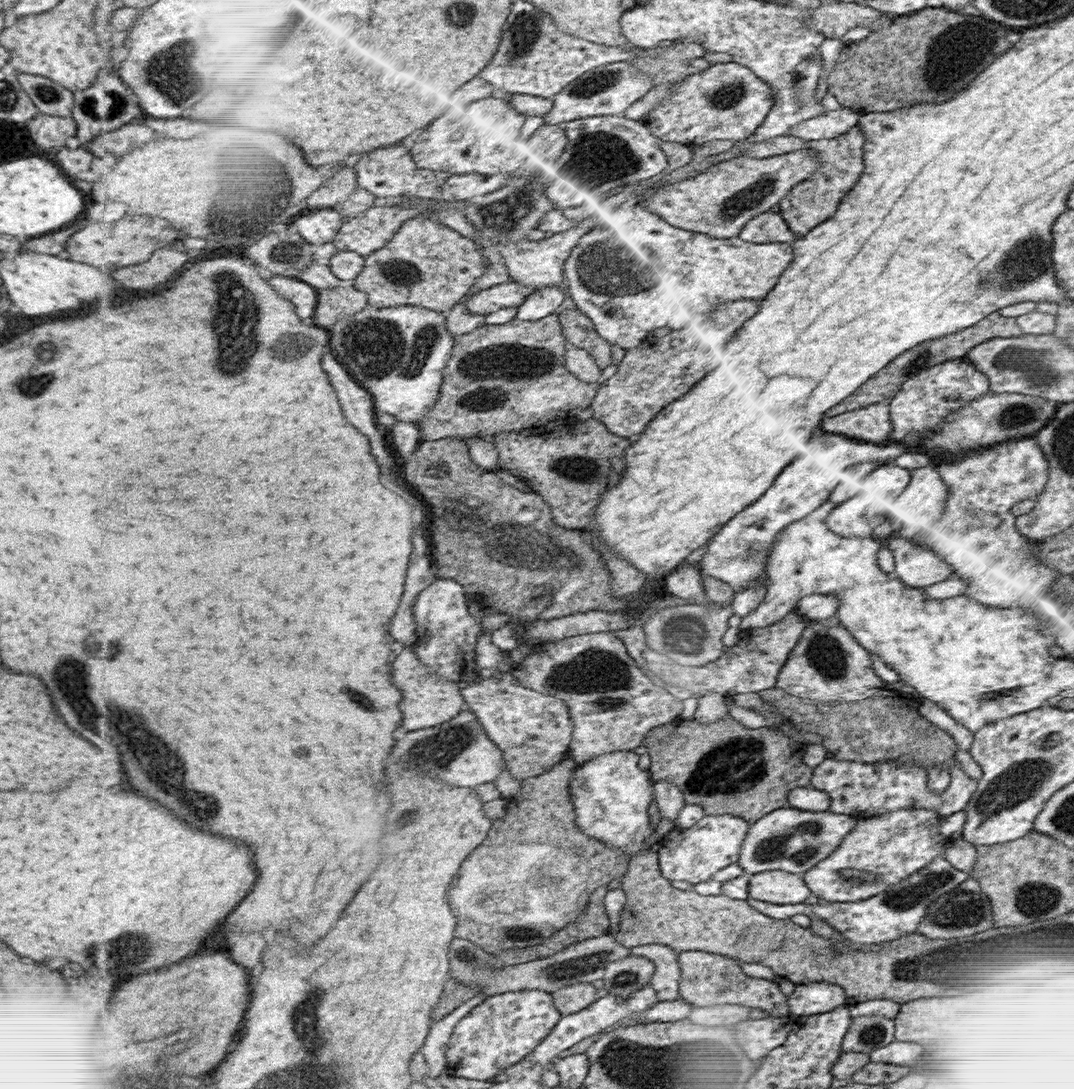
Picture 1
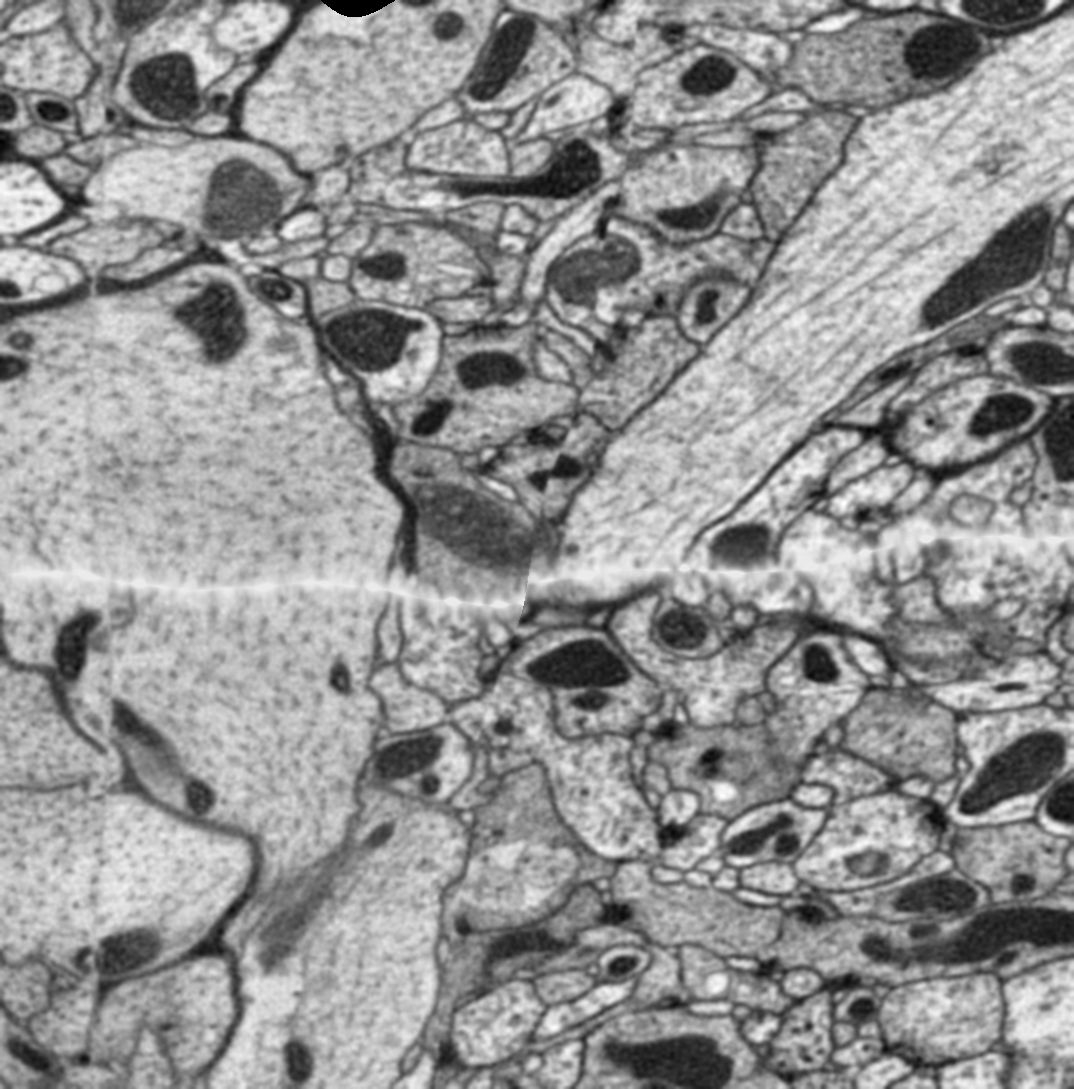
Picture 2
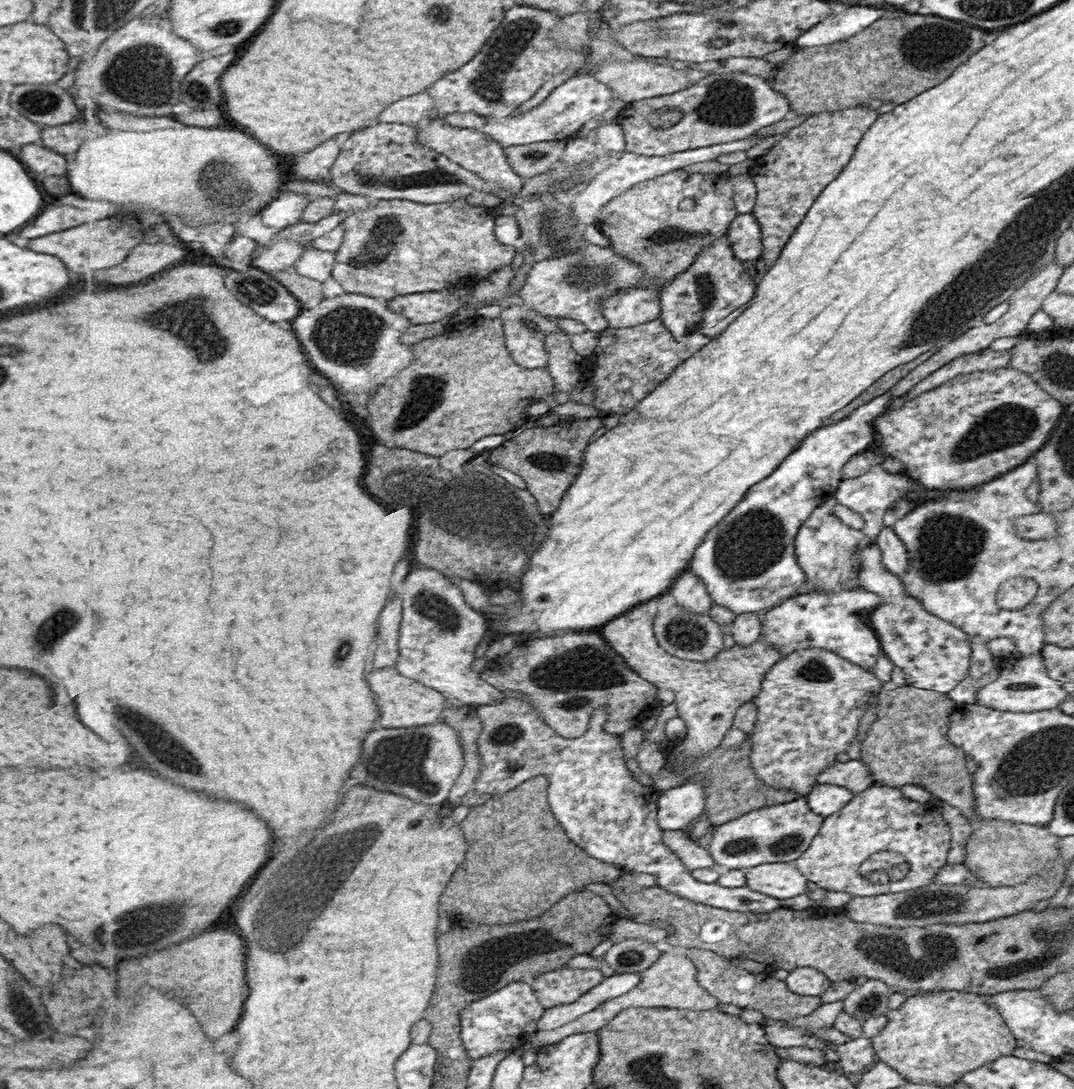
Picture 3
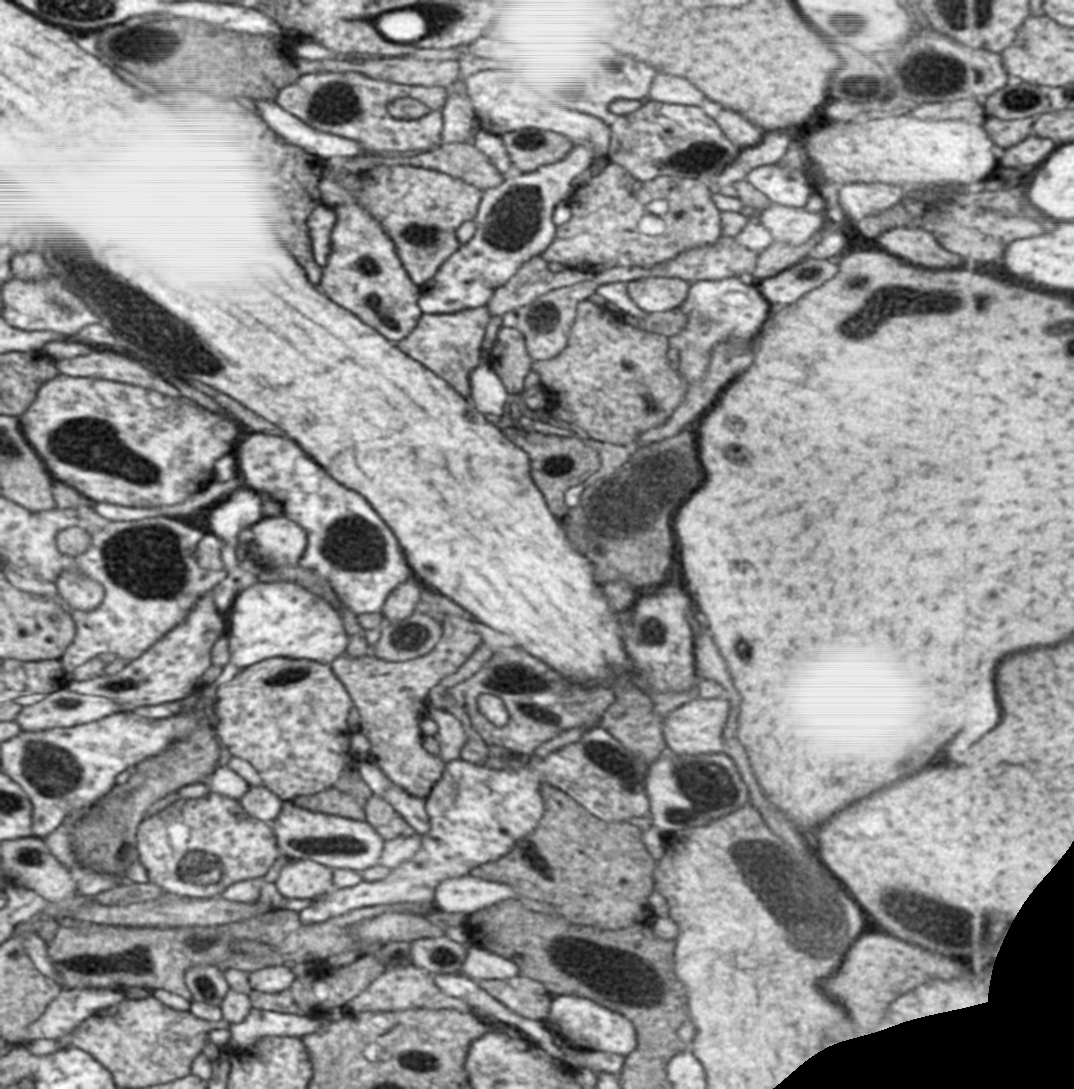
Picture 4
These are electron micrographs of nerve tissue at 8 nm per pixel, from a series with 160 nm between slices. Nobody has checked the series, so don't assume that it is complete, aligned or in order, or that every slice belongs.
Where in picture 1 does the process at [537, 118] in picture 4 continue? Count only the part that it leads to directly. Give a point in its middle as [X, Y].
[607, 91]

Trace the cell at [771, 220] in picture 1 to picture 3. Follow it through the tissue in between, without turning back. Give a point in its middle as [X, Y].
[747, 238]

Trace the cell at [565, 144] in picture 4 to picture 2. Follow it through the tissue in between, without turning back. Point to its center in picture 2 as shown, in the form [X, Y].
[527, 159]

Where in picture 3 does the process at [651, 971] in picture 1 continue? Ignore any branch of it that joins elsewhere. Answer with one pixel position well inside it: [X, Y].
[628, 957]

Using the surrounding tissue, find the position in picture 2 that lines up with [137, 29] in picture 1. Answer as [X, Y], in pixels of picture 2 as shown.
[138, 44]

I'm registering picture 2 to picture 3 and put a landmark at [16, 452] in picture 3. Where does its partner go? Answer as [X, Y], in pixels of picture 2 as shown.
[15, 436]

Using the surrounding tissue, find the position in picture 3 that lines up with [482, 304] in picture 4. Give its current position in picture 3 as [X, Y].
[590, 313]

